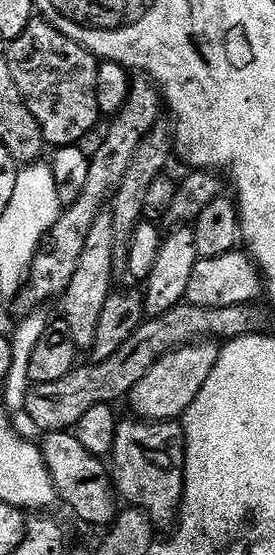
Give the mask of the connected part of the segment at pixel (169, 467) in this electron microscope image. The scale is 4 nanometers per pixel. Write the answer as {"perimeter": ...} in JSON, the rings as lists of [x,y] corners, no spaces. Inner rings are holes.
{"perimeter":[[[123,419],[119,423],[116,442],[108,457],[108,467],[114,478],[115,489],[129,507],[139,508],[148,514],[155,529],[169,529],[178,519],[186,485],[186,429],[178,420],[129,419]]]}

